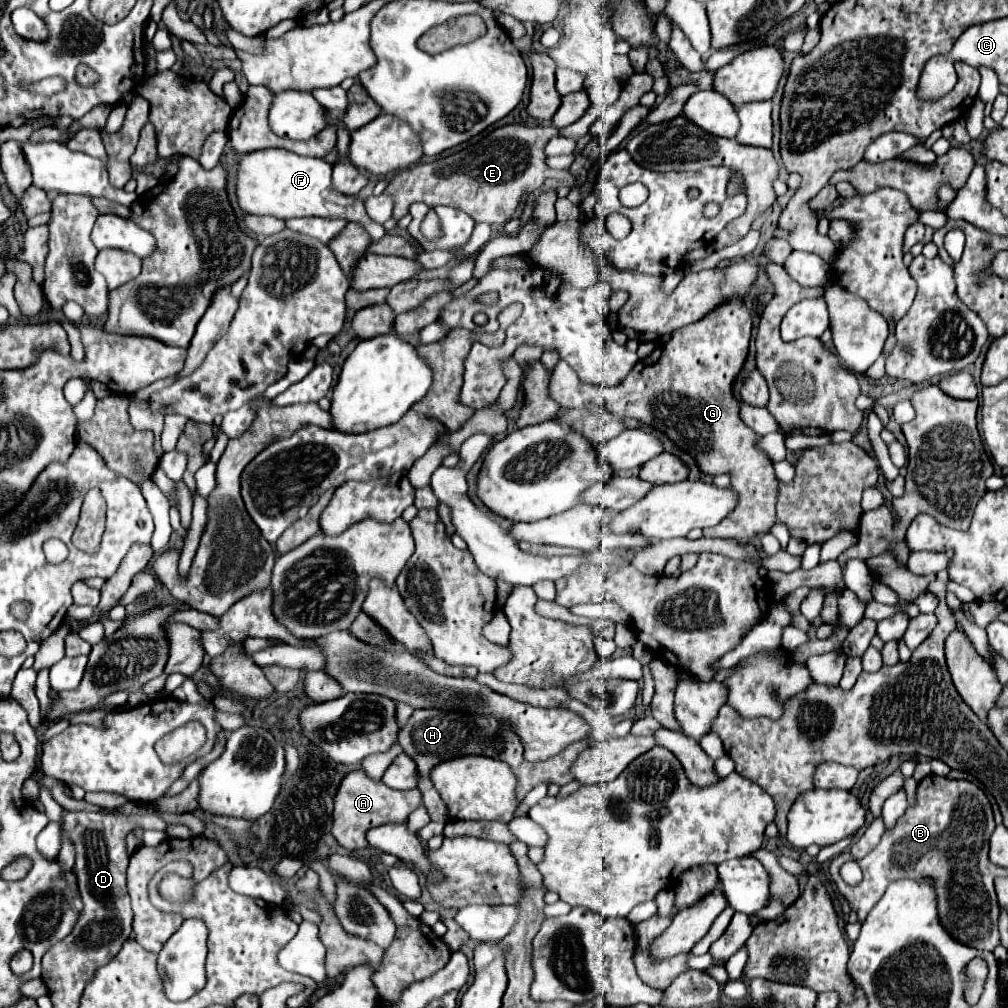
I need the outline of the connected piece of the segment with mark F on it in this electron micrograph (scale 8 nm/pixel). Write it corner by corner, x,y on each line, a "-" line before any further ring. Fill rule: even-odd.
268,148
268,150
256,150
250,152
248,156
242,158
240,162
240,170
238,170
238,186
236,186
236,194
238,194
238,202
242,206
242,210
246,214
268,214
268,216
276,216
282,220
288,218
298,218
298,216
320,216
320,218
344,218
350,222
358,222
362,224
362,228
370,234
372,242
380,240
386,232
382,228
382,224
374,222
366,208
364,208
364,200
358,196
344,196
340,192
336,192
332,188
332,166
322,160
322,158
306,158
306,156
298,156
294,152
288,150
280,150
280,148

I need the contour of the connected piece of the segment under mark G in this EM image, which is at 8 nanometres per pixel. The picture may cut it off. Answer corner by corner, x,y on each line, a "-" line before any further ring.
730,300
710,312
706,318
702,318
696,324
684,326
672,334
672,338
664,344
660,344
648,358
638,360
632,372
616,386
594,386
594,384
582,384
582,380
576,376
574,368
568,366
568,362
558,360
552,382
550,382
550,394
562,408
608,408
616,416
622,418
638,418
644,424
656,426
662,430
670,440
674,440
680,448
688,450
702,472
706,474
732,474
732,488
740,494
740,504
728,518
724,518
716,528
704,528
704,536
708,538
738,538
740,542
750,542
762,532
768,532
770,526
776,522
774,506
776,506
776,490
778,490
778,478
774,476
772,462
766,454
758,452
754,448
756,434
740,420
738,416
738,400
732,398
732,382
742,368
742,362
748,354
748,342
750,342
750,330
752,330
752,316
748,308
738,302

